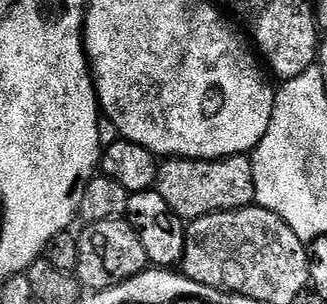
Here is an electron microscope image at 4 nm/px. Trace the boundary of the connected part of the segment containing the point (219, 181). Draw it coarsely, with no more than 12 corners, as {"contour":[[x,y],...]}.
{"contour":[[166,158],[156,190],[187,222],[255,203],[254,161]]}

